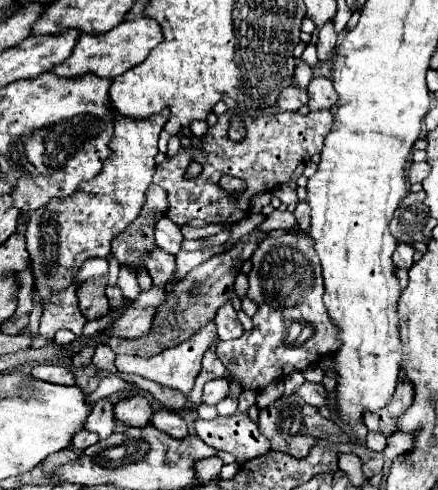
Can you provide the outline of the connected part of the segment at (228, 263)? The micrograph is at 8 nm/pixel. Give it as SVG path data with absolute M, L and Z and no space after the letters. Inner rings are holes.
M253 230L251 234L245 234L237 244L233 244L233 248L227 250L225 254L217 254L217 256L209 258L207 262L203 262L201 266L197 266L193 272L189 272L187 278L183 278L181 282L177 282L173 286L173 292L169 292L165 296L165 302L163 302L163 306L159 306L153 328L151 328L151 332L147 336L135 338L135 340L109 340L109 346L119 354L133 354L133 356L141 356L141 358L151 358L151 356L155 356L155 354L171 348L171 346L181 344L183 340L189 340L193 336L193 332L197 332L197 328L201 328L203 324L207 324L209 320L215 318L215 312L219 310L219 306L223 306L223 304L227 304L231 300L237 270L241 268L241 264L245 260L251 258L257 244L265 236L267 236L267 232ZM197 284L199 284L199 288L203 288L199 300L195 300L195 302L185 300L189 288L197 286Z

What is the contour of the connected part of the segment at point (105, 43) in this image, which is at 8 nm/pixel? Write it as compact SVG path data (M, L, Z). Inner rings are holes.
M137 18L131 22L121 22L105 34L97 34L97 36L81 34L81 40L75 42L71 58L67 58L63 64L57 64L55 68L51 68L51 74L57 74L61 78L79 78L83 74L95 74L99 78L113 80L115 76L119 76L119 74L127 72L129 68L137 66L139 62L143 62L147 58L147 54L161 42L163 42L163 34L155 20Z

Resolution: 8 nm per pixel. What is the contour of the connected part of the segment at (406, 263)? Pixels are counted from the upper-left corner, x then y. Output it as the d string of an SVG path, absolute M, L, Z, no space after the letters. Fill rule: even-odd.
M399 242L399 244L397 244L397 250L395 250L395 254L393 254L395 266L397 266L399 270L409 270L409 266L413 264L413 254L415 254L415 250L413 250L409 244Z

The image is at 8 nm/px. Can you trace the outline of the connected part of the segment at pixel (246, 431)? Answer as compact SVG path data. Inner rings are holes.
M243 412L233 416L217 416L213 420L195 420L197 436L215 450L235 456L237 464L261 456L269 450L269 442L261 436L257 424Z

